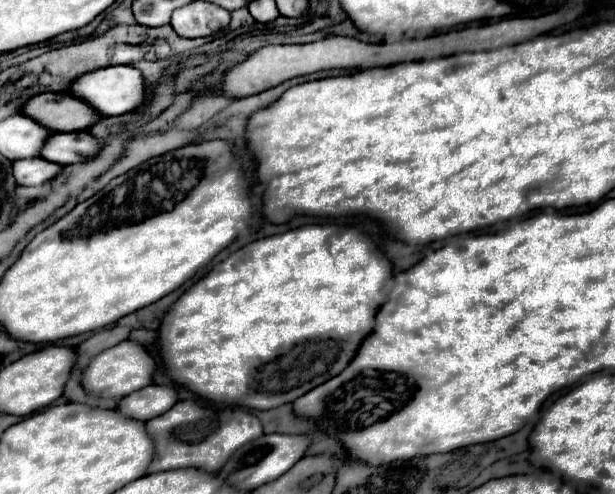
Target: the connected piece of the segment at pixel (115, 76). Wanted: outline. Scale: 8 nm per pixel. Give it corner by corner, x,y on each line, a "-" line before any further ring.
107,66
75,80
71,86
71,92
75,96
79,94
79,98
85,98
103,116
119,116
119,114
127,114
143,106
145,78
141,70
137,70
135,66

